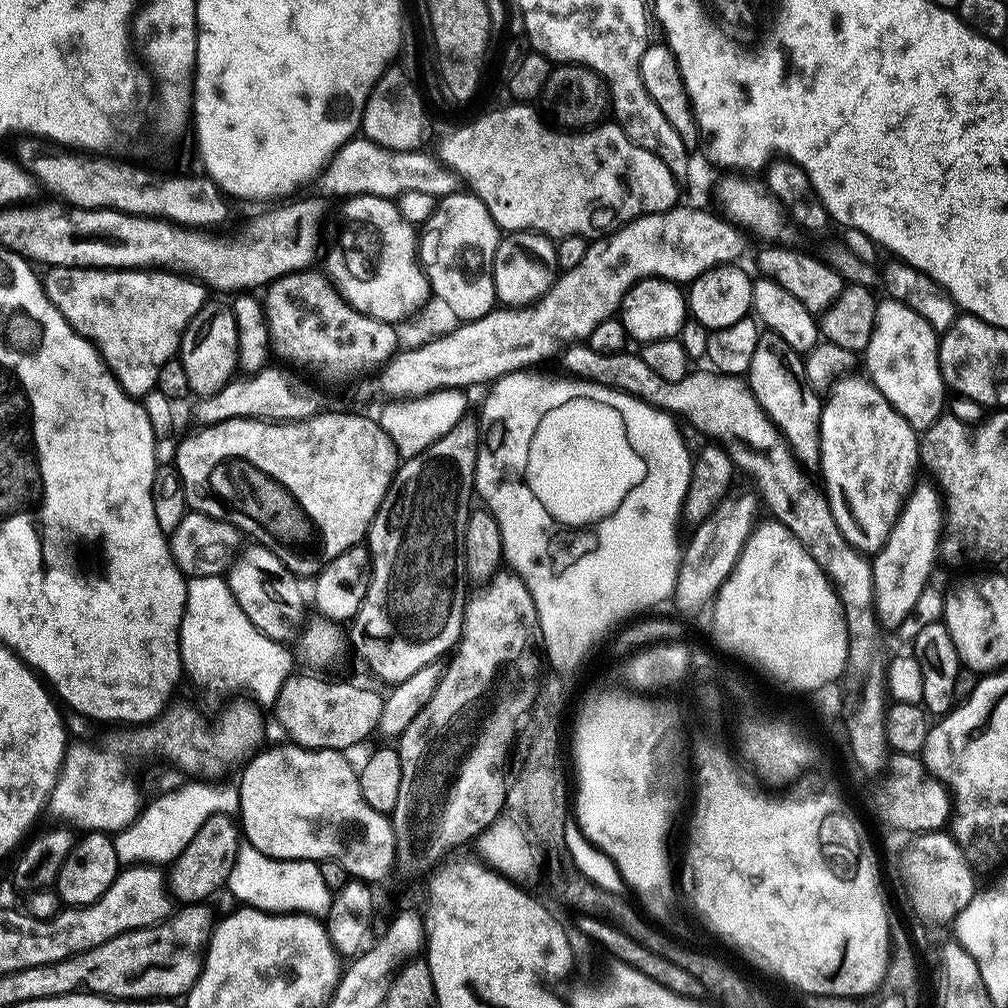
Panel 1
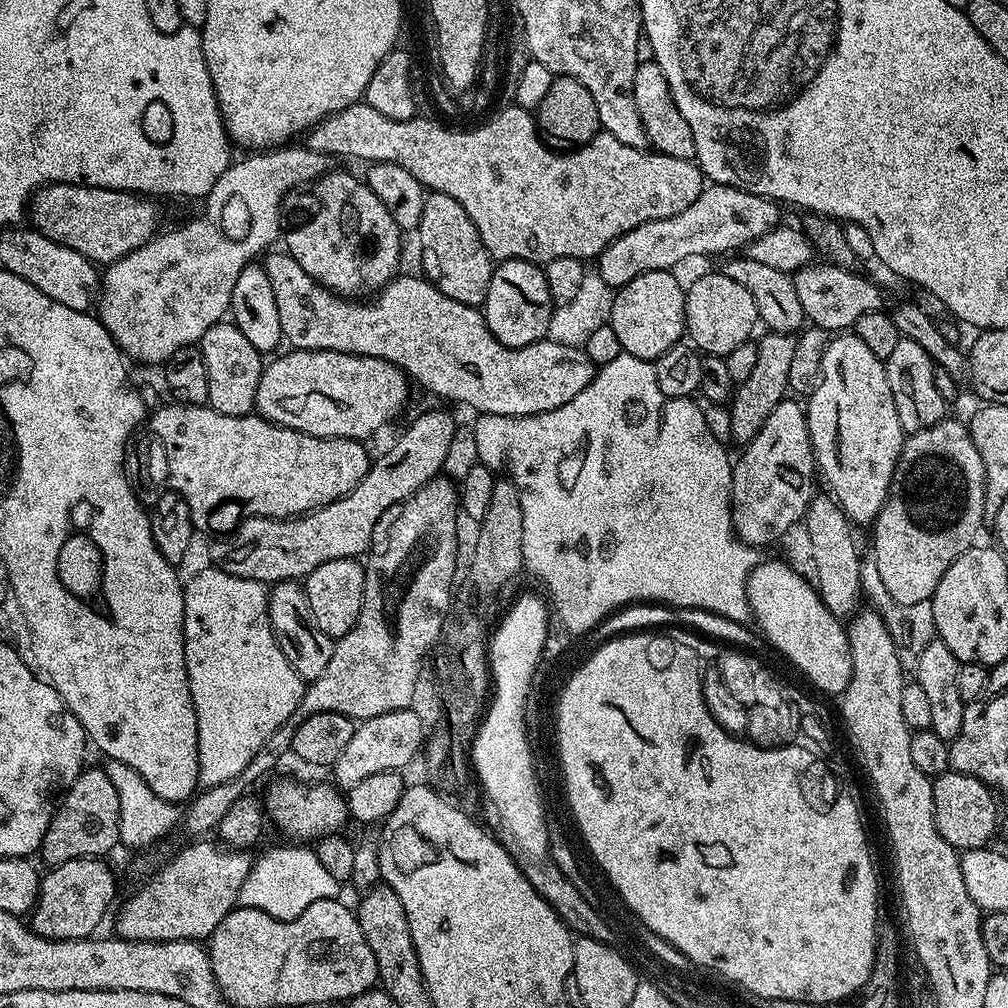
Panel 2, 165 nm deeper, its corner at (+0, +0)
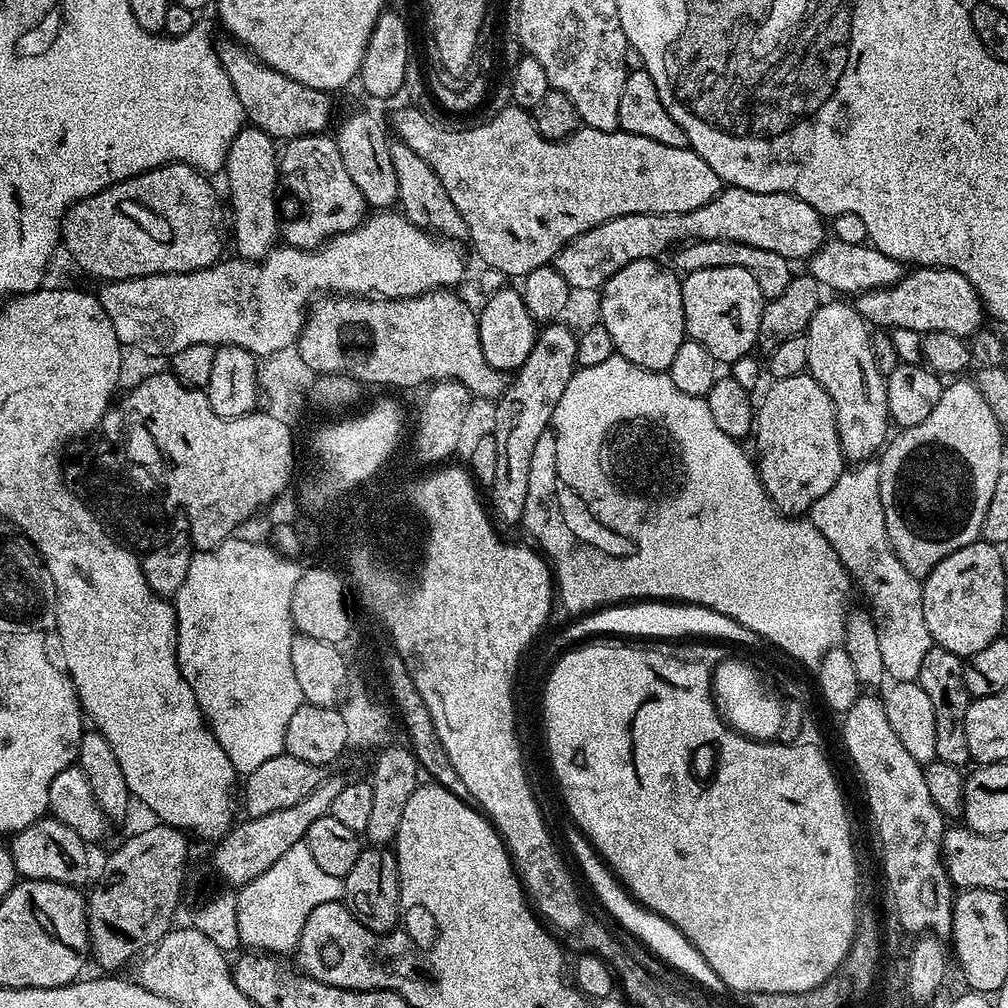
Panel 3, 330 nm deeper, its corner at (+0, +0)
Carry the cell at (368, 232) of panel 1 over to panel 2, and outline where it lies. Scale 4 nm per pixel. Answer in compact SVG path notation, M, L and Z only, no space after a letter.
M329 170L325 172L323 176L319 176L319 178L311 185L311 188L312 192L308 192L304 196L305 220L302 221L297 228L290 229L285 236L283 233L282 240L285 240L285 242L288 243L288 248L286 248L287 255L292 256L294 262L298 262L298 266L302 266L302 270L306 270L306 274L310 274L310 278L314 278L318 283L324 284L327 288L331 288L333 292L343 294L345 297L360 298L365 294L372 294L383 288L389 280L397 275L398 269L396 269L396 267L400 264L400 239L402 239L402 233L398 225L394 222L394 218L390 218L390 210L386 210L386 206L382 206L382 202L378 202L374 190L370 190L367 183L365 183L361 177L359 180L358 177L351 176L348 172L335 172L335 170Z

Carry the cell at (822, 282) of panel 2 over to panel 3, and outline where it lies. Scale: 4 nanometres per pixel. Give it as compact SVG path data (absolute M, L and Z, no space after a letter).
M913 267L893 288L875 288L859 293L854 307L869 325L880 330L901 328L921 334L945 331L961 338L971 338L985 327L986 313L979 294L966 278L953 268Z

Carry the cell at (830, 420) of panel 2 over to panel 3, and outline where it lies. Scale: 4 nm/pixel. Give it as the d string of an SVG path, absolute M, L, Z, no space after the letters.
M832 298L829 302L821 303L808 323L806 333L806 354L808 355L807 371L820 383L830 394L834 402L836 411L836 425L838 426L838 438L842 446L842 454L845 461L863 462L871 460L883 449L886 441L889 439L890 417L888 414L888 403L886 402L886 378L874 366L874 354L870 354L870 325L867 320L861 316L851 303L843 304L843 299Z

